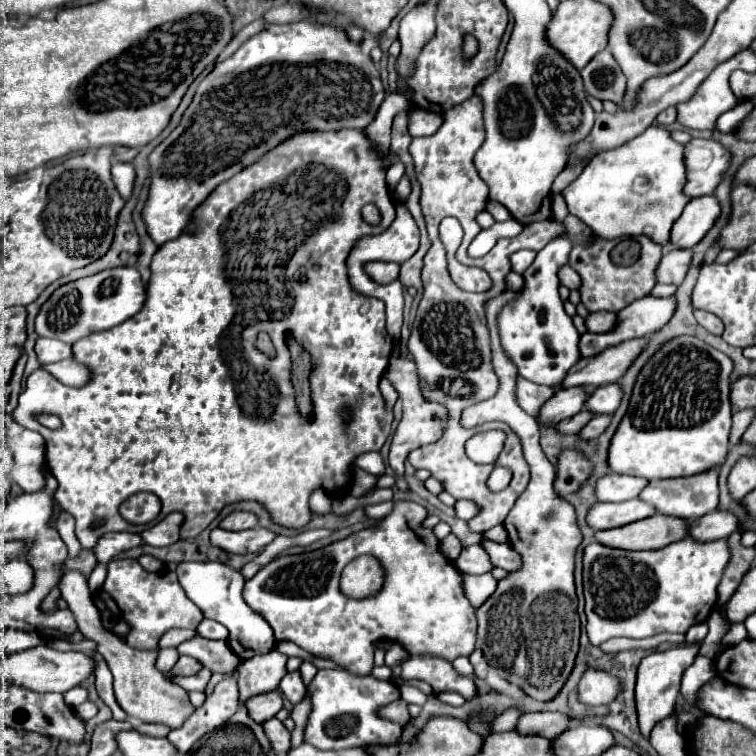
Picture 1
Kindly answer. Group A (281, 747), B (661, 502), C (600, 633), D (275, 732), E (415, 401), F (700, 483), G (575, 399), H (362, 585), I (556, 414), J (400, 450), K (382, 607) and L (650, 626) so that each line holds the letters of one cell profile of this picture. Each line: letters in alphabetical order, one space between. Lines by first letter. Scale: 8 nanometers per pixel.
A D
B F
C L
E J
G I
H
K

